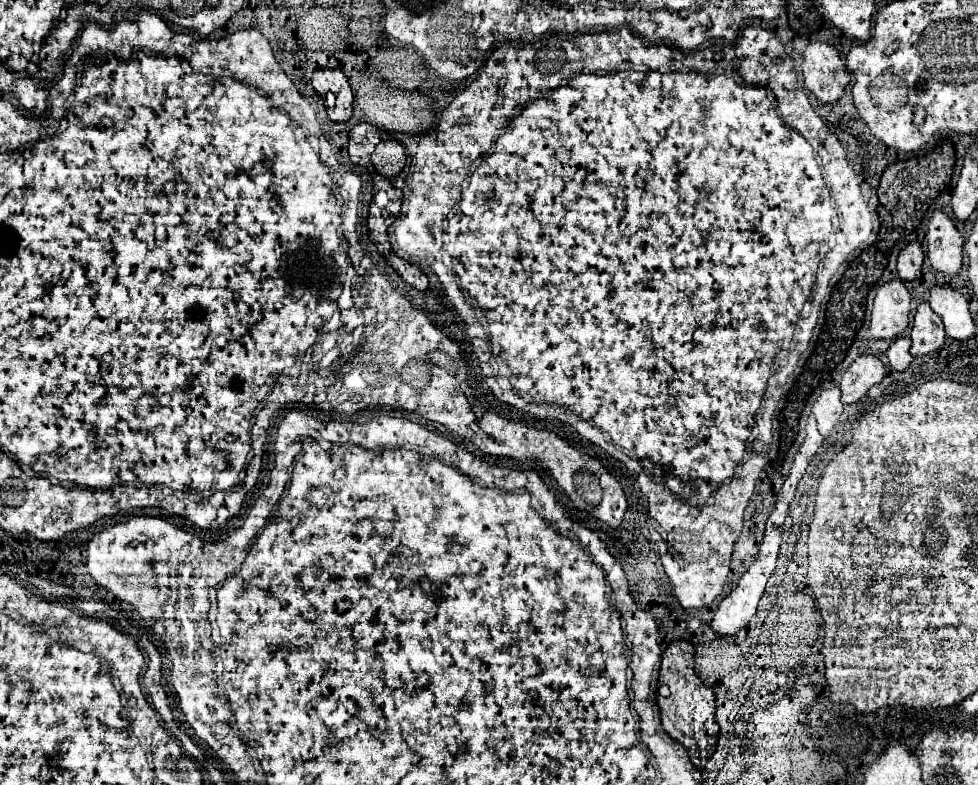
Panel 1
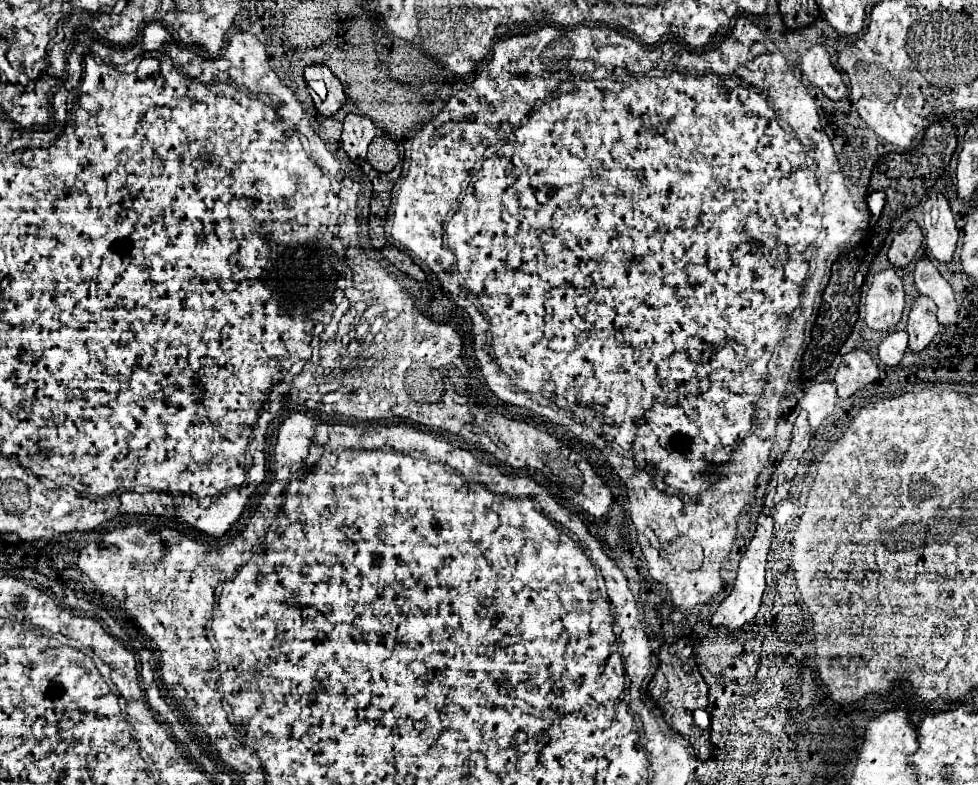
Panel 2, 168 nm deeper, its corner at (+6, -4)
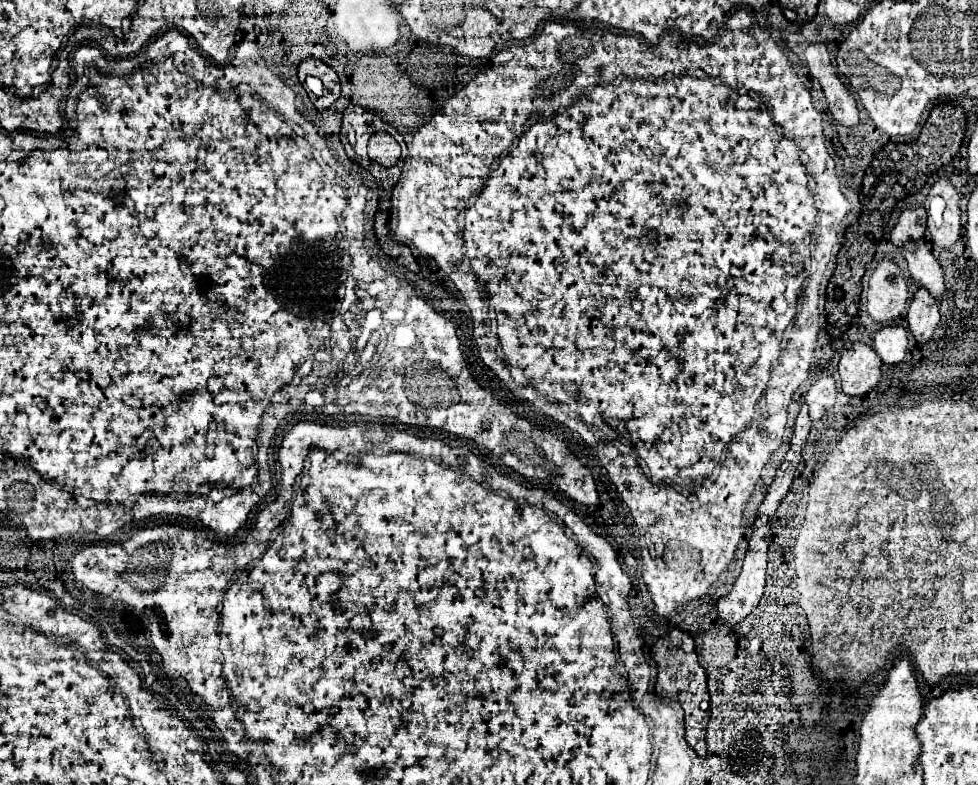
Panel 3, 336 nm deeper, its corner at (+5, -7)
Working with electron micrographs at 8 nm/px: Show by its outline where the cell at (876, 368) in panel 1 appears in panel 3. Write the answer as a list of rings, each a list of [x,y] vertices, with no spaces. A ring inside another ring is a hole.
[[[853,343],[839,361],[839,377],[843,393],[849,397],[865,395],[881,377],[881,359],[873,347],[865,343]]]

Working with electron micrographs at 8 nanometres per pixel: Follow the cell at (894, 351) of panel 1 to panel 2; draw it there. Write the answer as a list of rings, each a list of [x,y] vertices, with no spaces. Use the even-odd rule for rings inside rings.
[[[890,332],[882,338],[882,342],[878,344],[878,356],[880,362],[886,366],[896,366],[902,356],[904,350],[908,348],[908,334],[906,332]]]

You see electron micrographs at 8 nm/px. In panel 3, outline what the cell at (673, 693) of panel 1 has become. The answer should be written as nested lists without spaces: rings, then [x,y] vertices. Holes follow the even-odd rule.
[[[673,629],[653,645],[651,655],[653,655],[657,669],[659,669],[655,693],[659,697],[669,697],[669,699],[681,703],[681,707],[685,711],[685,739],[699,753],[699,757],[705,757],[707,755],[705,729],[707,729],[707,721],[709,721],[709,711],[703,711],[701,703],[709,701],[709,691],[707,691],[705,671],[697,661],[693,639],[685,631]],[[689,675],[693,675],[693,681],[689,681]]]

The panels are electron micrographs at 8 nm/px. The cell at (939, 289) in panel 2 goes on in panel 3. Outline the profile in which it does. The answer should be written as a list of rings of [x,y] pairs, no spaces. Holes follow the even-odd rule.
[[[913,241],[913,243],[907,243],[901,251],[907,259],[907,267],[909,267],[913,281],[919,287],[925,287],[937,303],[943,303],[943,299],[945,299],[945,277],[943,277],[941,265],[933,257],[931,249],[925,243]]]

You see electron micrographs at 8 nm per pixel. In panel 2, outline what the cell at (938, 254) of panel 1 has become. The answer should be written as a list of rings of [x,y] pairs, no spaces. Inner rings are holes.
[[[930,194],[924,202],[926,248],[938,262],[950,262],[958,242],[954,214],[944,194]]]

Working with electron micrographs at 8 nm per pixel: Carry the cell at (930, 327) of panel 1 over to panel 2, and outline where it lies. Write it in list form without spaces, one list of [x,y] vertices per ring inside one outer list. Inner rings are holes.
[[[918,296],[912,304],[908,314],[908,336],[910,336],[910,350],[920,352],[924,350],[932,338],[938,334],[938,320],[936,320],[936,304],[928,296]]]

